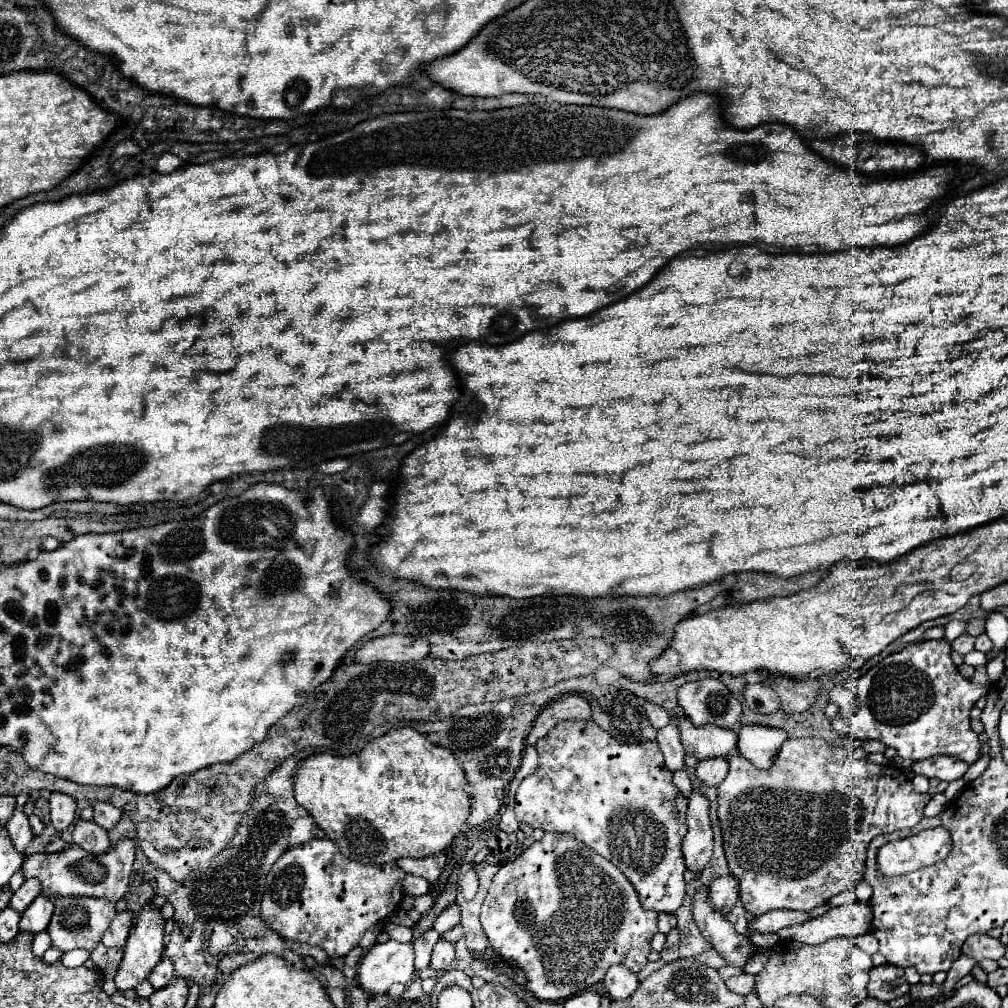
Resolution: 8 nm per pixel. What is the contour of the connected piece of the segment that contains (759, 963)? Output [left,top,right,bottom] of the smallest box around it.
[747,953,767,975]

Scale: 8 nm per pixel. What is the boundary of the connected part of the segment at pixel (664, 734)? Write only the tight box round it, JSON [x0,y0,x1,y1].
[657,723,685,773]

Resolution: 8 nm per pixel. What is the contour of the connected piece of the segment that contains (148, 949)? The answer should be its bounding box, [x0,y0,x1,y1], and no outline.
[115,905,165,991]

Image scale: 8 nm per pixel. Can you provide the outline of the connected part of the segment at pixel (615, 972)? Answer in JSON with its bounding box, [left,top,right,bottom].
[605,965,639,1001]

